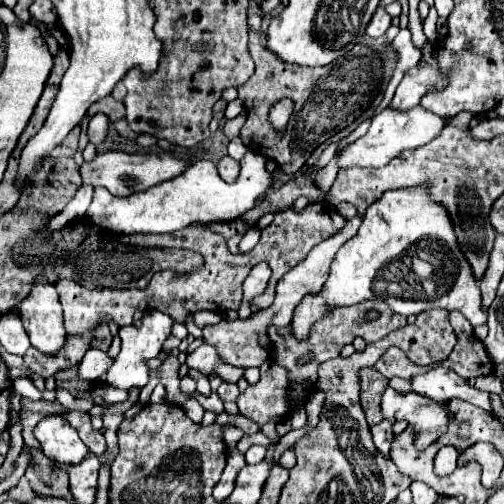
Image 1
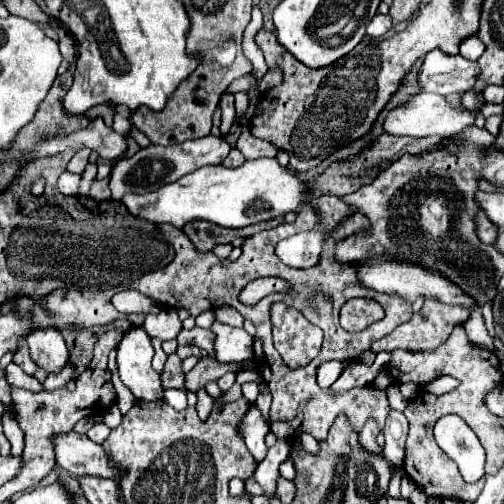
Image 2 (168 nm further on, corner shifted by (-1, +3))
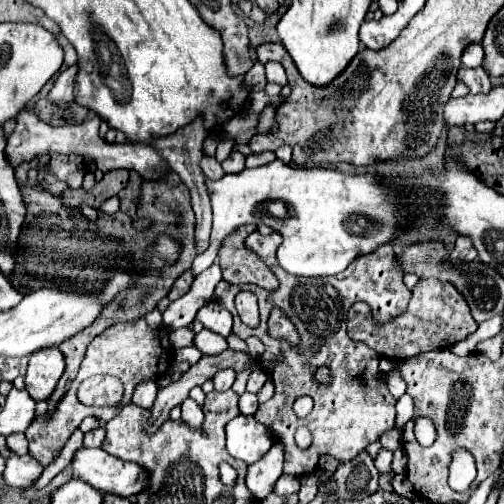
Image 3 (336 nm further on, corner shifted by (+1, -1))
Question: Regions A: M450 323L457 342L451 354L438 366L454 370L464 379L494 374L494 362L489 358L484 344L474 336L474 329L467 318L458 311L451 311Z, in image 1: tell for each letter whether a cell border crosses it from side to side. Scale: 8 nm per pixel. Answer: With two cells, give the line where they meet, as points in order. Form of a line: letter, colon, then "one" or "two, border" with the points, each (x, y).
A: one

